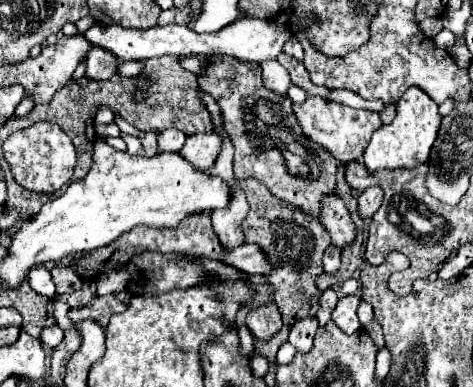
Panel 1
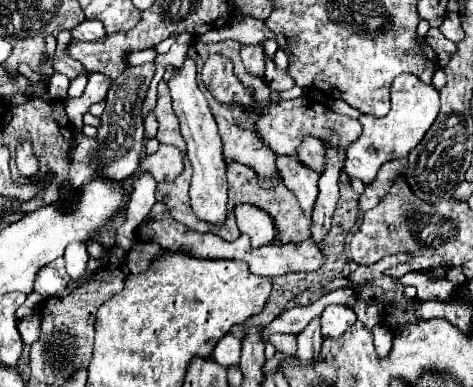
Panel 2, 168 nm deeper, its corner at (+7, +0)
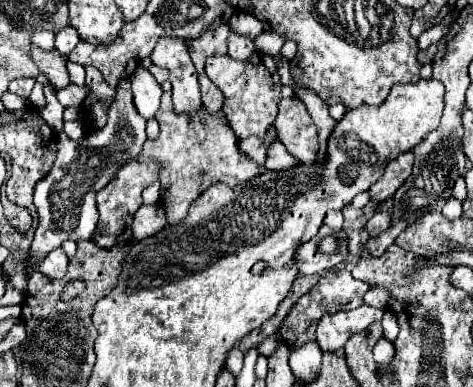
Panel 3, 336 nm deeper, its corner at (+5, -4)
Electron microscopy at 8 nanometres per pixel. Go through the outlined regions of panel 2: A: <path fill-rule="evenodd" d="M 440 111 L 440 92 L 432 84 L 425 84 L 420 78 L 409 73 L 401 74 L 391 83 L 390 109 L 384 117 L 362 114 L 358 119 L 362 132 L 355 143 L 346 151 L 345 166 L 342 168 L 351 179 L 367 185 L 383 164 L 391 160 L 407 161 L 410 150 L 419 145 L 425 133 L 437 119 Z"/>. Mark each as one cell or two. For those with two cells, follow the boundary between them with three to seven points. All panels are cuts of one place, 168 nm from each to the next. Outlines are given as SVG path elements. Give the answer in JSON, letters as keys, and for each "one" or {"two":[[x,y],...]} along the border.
{"A":"one"}

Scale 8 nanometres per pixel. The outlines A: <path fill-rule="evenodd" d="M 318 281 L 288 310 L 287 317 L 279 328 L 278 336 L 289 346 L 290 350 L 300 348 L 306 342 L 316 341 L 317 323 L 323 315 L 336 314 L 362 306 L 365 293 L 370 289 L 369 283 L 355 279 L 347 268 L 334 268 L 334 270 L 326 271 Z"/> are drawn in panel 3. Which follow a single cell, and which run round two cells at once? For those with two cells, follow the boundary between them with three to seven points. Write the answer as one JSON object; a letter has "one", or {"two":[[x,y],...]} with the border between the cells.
{"A":"one"}

